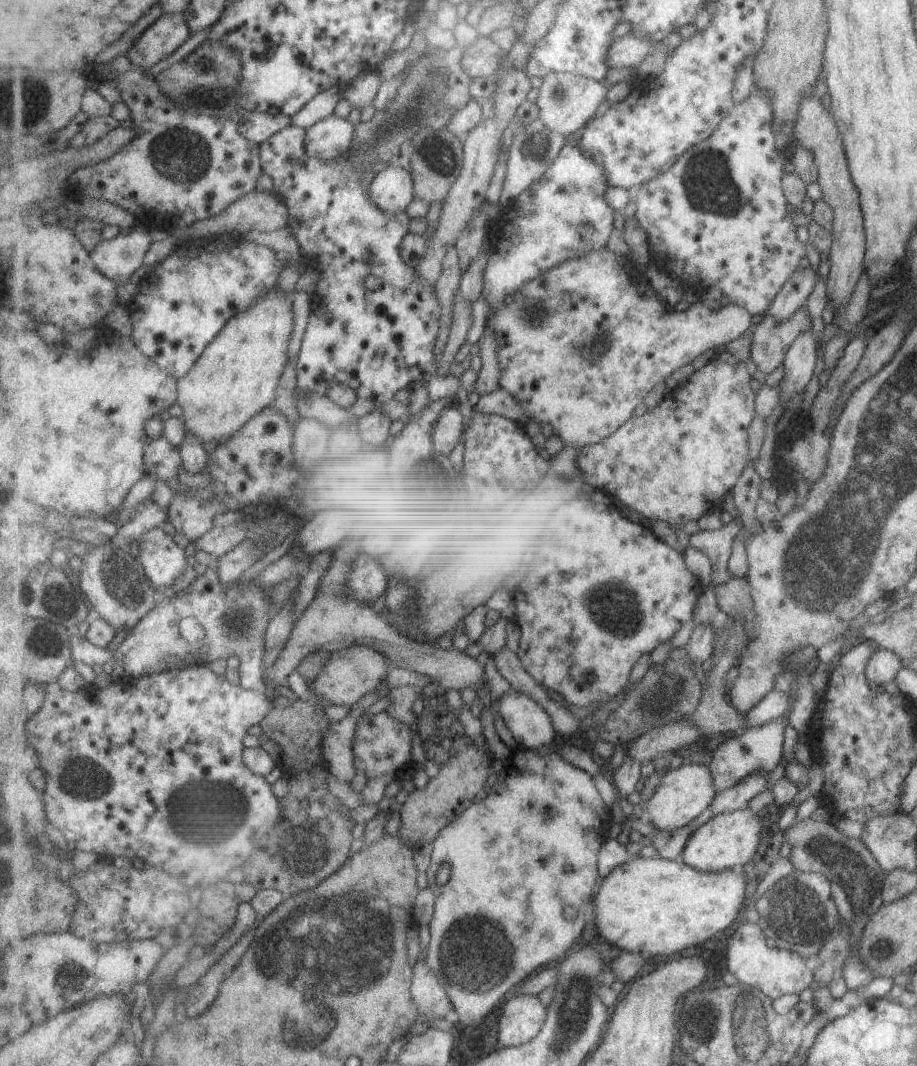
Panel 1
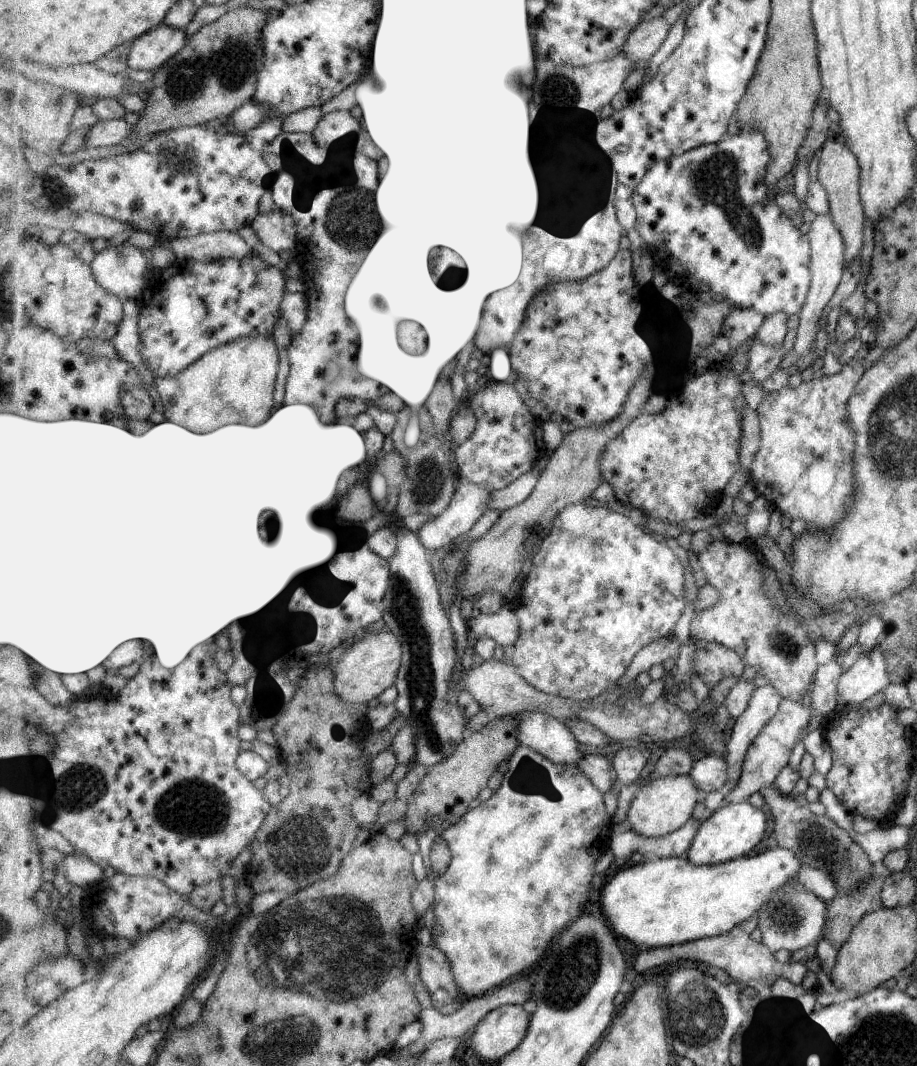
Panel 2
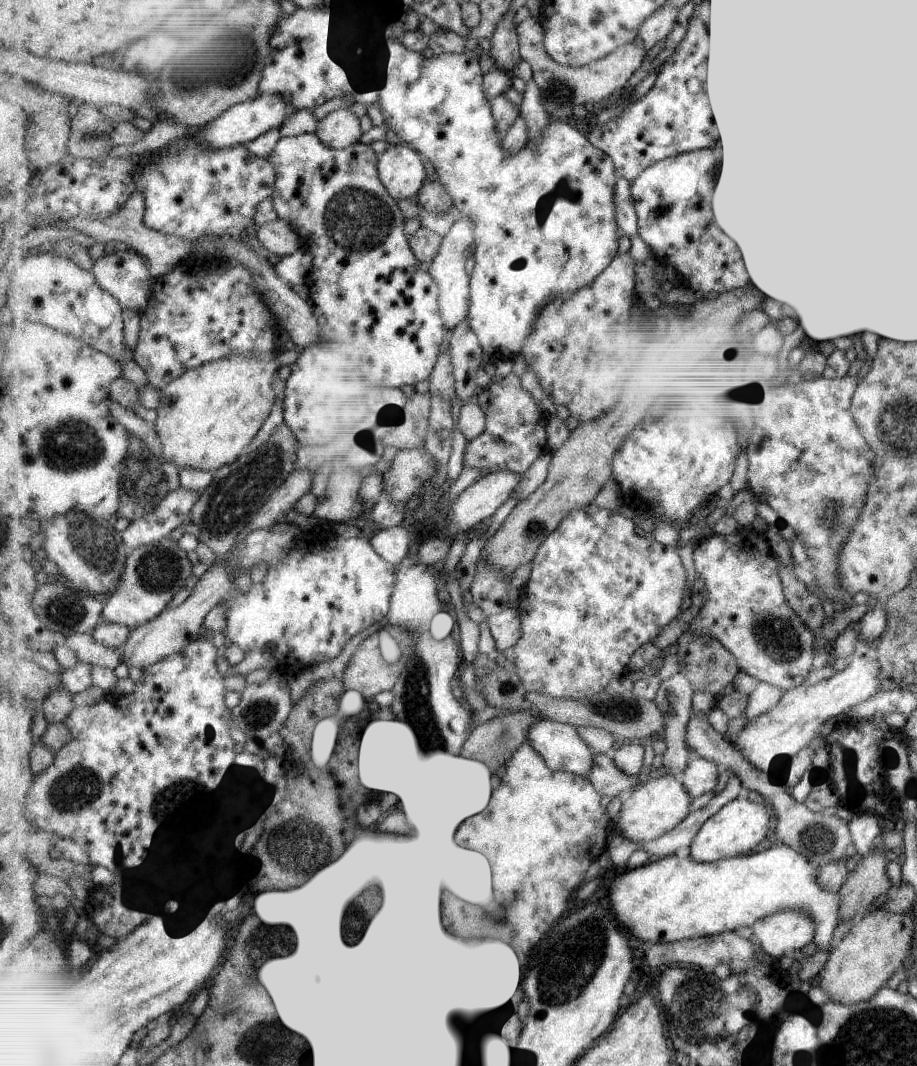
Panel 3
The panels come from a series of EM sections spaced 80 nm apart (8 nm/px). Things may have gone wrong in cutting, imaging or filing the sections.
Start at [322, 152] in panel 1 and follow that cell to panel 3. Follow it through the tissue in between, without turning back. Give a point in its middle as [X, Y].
[341, 129]

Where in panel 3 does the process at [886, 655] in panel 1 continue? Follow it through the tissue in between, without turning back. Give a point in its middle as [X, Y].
[770, 742]

